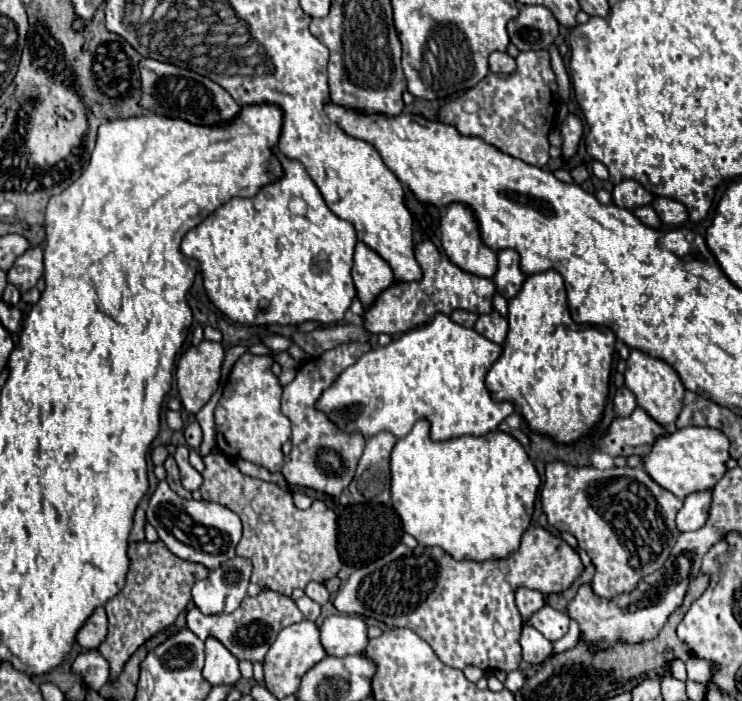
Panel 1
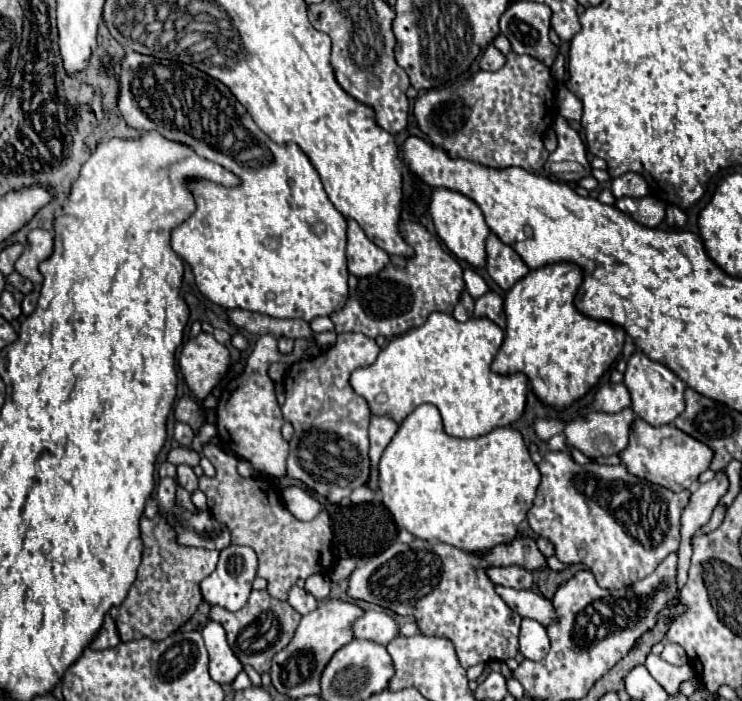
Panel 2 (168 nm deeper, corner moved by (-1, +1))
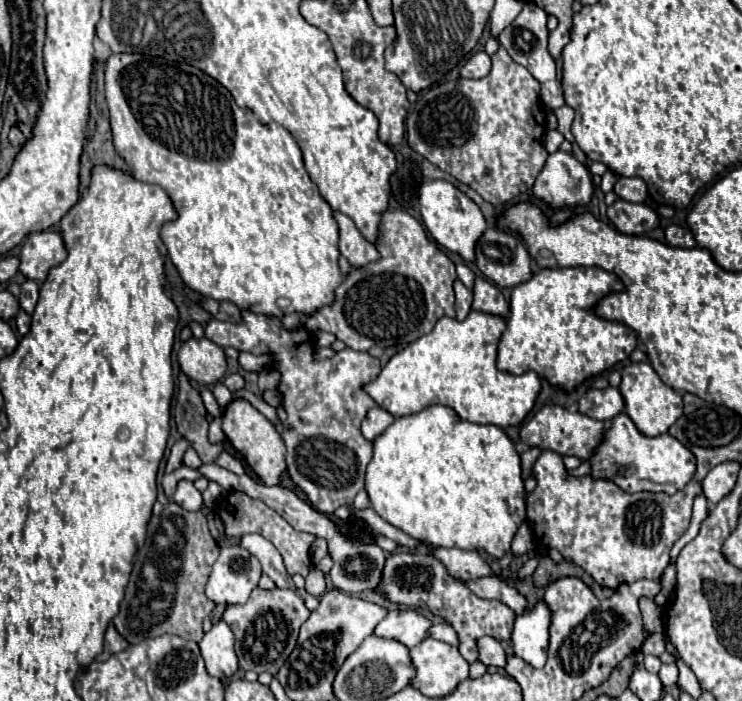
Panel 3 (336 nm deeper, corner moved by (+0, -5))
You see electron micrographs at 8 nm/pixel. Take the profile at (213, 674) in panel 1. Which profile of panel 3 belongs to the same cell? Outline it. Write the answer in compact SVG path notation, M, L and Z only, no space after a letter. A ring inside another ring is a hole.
M218 621L208 633L204 633L200 641L200 651L206 661L208 675L226 683L238 671L238 659L234 653L234 635L224 621Z

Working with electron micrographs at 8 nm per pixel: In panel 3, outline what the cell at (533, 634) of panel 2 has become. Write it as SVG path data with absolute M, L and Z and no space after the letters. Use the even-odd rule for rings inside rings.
M538 603L532 611L518 615L512 631L514 653L536 669L546 665L548 651L548 607Z

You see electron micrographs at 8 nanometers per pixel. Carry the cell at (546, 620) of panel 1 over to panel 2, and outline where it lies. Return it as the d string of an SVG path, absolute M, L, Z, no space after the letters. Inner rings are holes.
M497 585L495 591L521 617L537 619L543 625L549 625L551 621L555 621L555 609L553 609L551 601L545 599L543 595L529 591L529 589L517 591L517 589L511 589L511 587L501 587L501 585Z

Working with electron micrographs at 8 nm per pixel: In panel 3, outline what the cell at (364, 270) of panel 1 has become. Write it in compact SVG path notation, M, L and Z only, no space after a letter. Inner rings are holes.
M334 213L340 225L340 253L348 259L352 267L364 267L372 261L380 259L378 249L364 239L364 235L356 229L354 221L344 213Z

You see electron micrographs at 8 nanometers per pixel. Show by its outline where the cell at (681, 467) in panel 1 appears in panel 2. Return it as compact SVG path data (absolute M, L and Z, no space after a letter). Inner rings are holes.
M635 417L629 433L629 447L625 447L625 451L619 453L619 459L631 475L663 485L671 491L681 491L681 489L691 489L697 483L697 477L709 467L713 451L705 443L679 431L675 425L651 427L643 419Z

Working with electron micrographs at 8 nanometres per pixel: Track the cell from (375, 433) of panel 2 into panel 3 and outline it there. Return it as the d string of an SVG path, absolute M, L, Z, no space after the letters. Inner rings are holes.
M372 407L366 415L366 419L362 421L362 435L368 439L368 441L374 441L380 433L384 433L384 429L388 429L388 425L392 425L394 417L380 409L380 407Z

